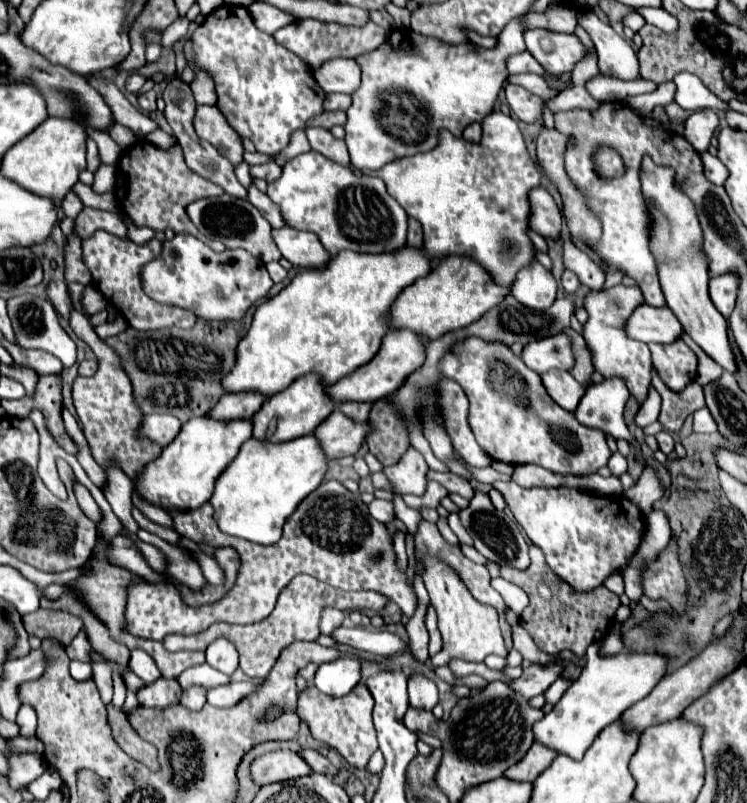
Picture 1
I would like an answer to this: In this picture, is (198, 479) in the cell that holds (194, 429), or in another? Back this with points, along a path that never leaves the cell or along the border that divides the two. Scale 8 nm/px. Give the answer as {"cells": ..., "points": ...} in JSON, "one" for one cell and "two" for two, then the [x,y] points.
{"cells":"one","points":[[195,481]]}

